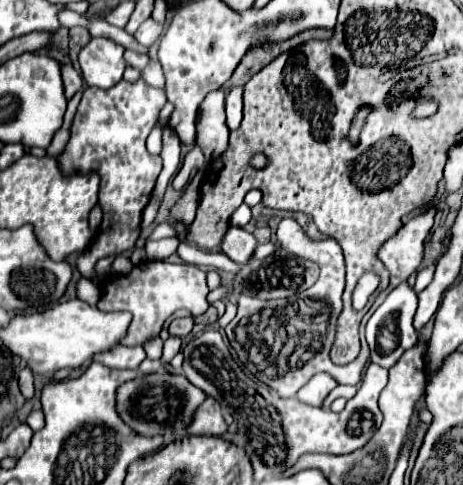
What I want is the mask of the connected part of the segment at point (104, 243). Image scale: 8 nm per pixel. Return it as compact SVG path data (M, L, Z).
M139 76L139 82L121 80L113 88L85 88L79 108L71 124L71 138L65 152L59 156L63 172L99 172L99 206L103 208L103 222L95 242L79 256L77 268L85 278L95 278L93 266L99 258L117 256L135 246L139 238L141 212L149 202L149 194L163 168L161 158L147 152L145 140L159 120L159 112L167 102L163 88L155 88Z

